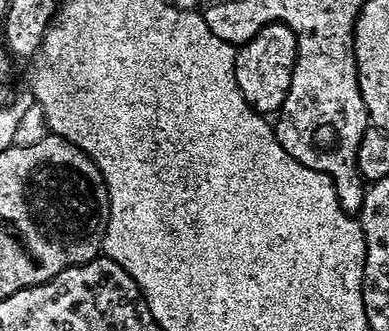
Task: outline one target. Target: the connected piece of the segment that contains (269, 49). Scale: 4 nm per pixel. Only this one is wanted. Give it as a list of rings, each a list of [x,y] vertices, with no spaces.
[[[276,23],[257,31],[257,35],[253,35],[253,39],[249,39],[235,54],[237,87],[241,87],[245,103],[264,115],[278,114],[285,103],[285,95],[289,95],[296,59],[297,39],[289,27]]]

